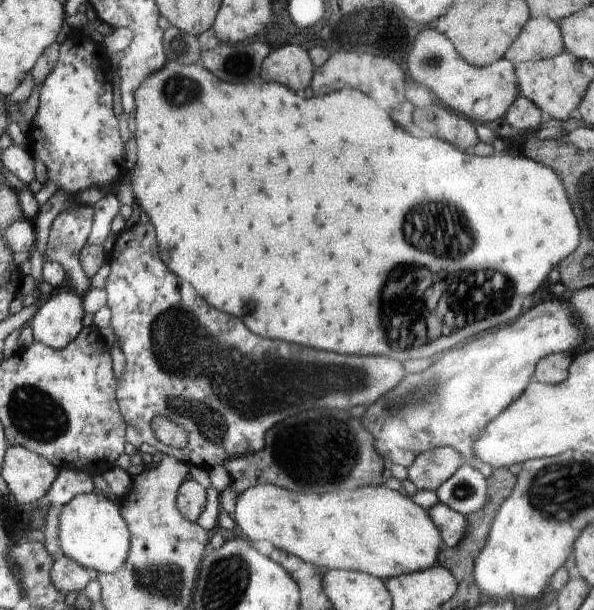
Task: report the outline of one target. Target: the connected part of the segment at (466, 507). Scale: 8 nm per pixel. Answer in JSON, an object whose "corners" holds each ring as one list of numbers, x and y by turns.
{"corners":[[463,462,459,470,436,490,439,503,469,516,487,502,487,479,475,468]]}

